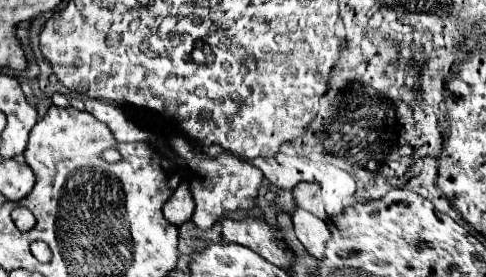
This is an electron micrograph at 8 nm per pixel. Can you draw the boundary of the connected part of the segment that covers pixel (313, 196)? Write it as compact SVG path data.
M301 183L301 185L295 185L291 189L291 193L293 193L293 201L295 201L297 207L301 207L301 209L305 209L305 211L321 217L321 219L327 217L325 209L321 205L321 191L319 191L317 185Z

